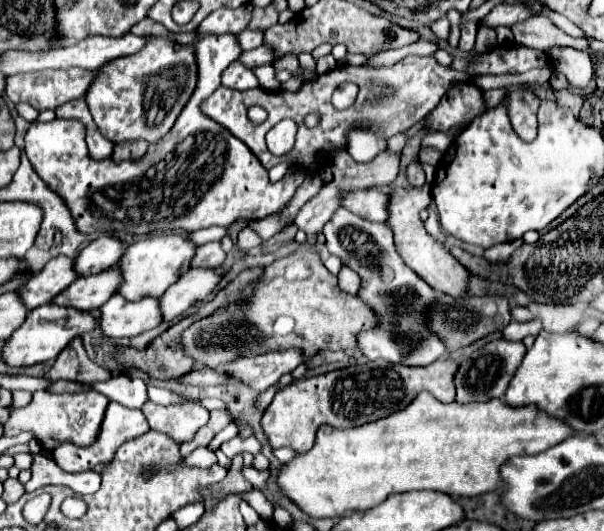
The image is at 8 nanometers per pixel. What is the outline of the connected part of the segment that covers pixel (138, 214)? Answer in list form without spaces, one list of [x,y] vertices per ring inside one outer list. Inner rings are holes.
[[[224,33],[224,35],[204,35],[196,43],[196,61],[198,61],[198,85],[182,113],[178,115],[174,127],[166,137],[162,137],[158,143],[150,143],[144,157],[132,161],[126,159],[122,163],[114,163],[110,157],[106,159],[92,159],[88,155],[86,147],[86,129],[78,121],[66,121],[66,119],[54,119],[48,123],[32,123],[26,133],[26,155],[30,163],[34,165],[36,173],[50,185],[50,189],[56,189],[56,193],[66,201],[70,207],[70,213],[76,219],[78,231],[82,233],[132,233],[132,235],[148,235],[148,233],[162,233],[162,231],[196,231],[202,227],[222,225],[228,227],[238,219],[244,221],[258,221],[268,215],[278,213],[294,195],[294,191],[302,185],[306,171],[302,167],[292,167],[280,181],[272,183],[268,179],[268,171],[260,165],[258,157],[242,145],[242,141],[234,139],[230,131],[222,129],[220,125],[214,125],[214,121],[208,121],[208,117],[202,117],[202,111],[198,105],[214,93],[214,89],[220,87],[220,75],[222,71],[240,57],[242,49],[236,41],[236,35]]]

